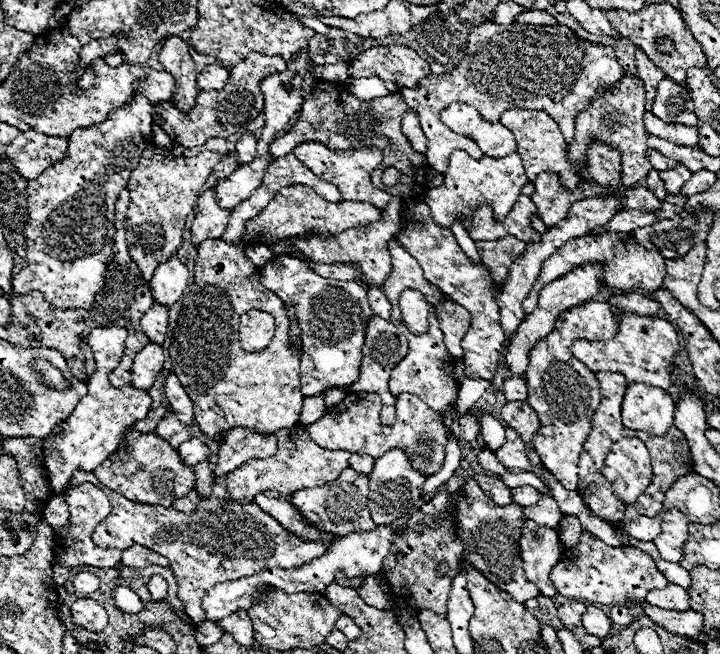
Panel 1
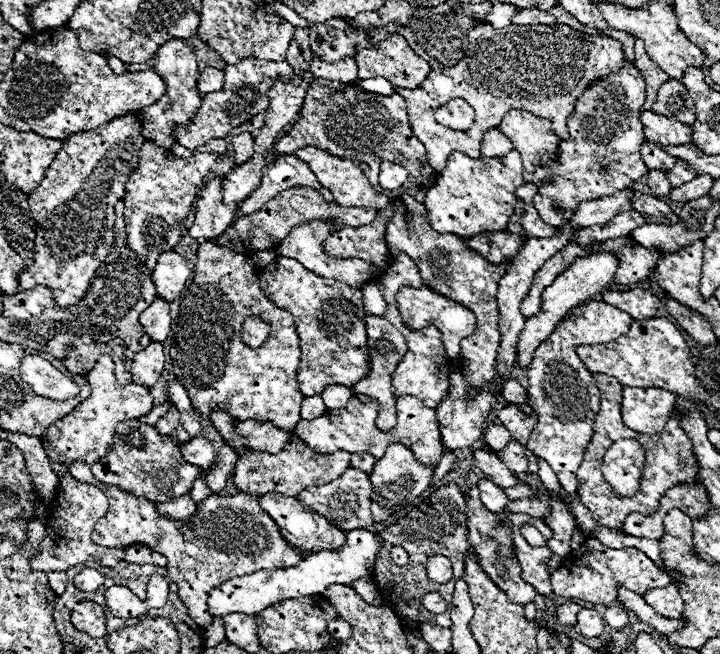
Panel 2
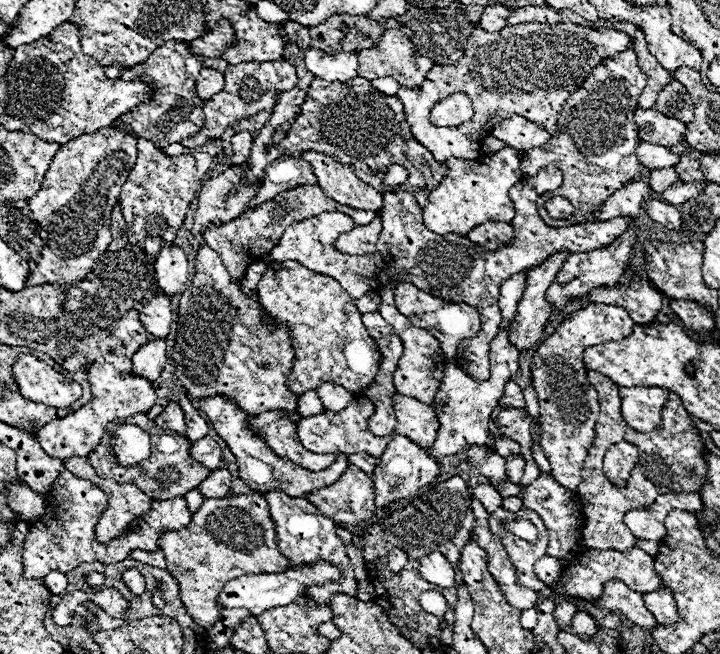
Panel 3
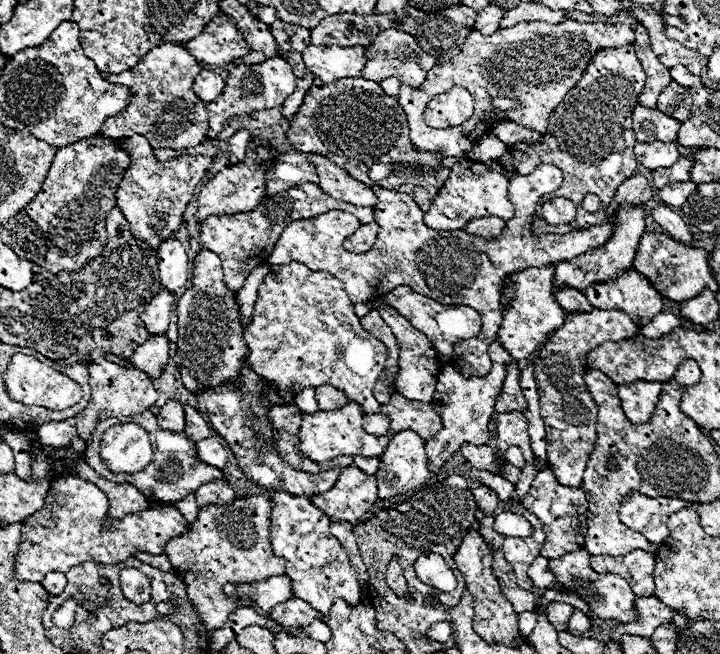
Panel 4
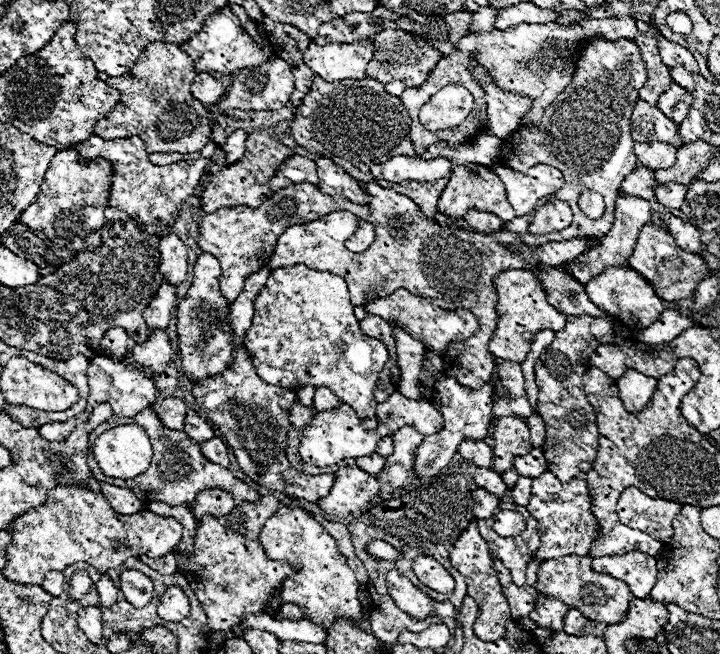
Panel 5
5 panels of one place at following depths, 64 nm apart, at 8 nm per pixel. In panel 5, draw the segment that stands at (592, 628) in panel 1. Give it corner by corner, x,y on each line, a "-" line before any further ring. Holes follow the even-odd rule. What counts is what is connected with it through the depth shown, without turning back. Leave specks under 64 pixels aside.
570,608
566,614
566,620
564,620
564,632
566,634
580,634
586,624
588,624
588,620
578,610

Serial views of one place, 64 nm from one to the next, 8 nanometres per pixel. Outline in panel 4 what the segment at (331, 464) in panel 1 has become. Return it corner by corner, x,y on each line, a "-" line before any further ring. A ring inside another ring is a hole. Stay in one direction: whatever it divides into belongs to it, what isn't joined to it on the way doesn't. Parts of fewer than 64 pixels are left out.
246,366
246,368
242,368
242,390
240,392
236,388
232,388
230,384
216,386
206,392
198,392
196,394
198,410
208,416
208,420
212,422
212,428
232,448
244,476
250,482
254,482
256,486
262,486
266,490
284,490
284,492
290,492
292,496
306,496
306,498
312,498
314,494
322,494
322,492
330,490
340,476
340,468
324,470
320,474
306,474
302,470
292,468
276,452
276,448
272,444
272,428
266,422
266,412
270,410
270,406
266,406
264,402
258,400
260,390
262,390
260,378

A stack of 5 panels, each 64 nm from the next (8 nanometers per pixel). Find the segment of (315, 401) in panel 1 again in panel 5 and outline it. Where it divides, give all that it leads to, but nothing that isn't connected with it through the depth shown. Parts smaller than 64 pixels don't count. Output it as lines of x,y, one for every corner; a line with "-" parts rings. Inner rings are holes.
304,386
304,388
300,388
300,390
296,392
298,404
312,408
312,406
314,406
314,390
316,390
314,386

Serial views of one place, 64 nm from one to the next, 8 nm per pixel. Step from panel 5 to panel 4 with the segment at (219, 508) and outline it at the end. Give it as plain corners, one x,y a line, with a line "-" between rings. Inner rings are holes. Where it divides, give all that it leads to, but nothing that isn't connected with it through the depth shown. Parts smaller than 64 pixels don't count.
214,480
210,484
202,484
196,492
198,506
204,508
208,504
228,504
234,500
234,490
228,490
228,480

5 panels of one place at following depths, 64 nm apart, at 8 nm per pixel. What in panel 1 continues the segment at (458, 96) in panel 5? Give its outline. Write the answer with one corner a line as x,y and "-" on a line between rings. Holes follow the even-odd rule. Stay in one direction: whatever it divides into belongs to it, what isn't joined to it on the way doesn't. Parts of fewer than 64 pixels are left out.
464,102
450,104
440,114
440,118
454,132
458,132
466,138
472,138
486,156
502,158
502,156
516,150
514,134
506,126
502,126
500,122
494,124
494,122
482,120
480,112

